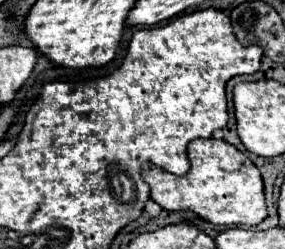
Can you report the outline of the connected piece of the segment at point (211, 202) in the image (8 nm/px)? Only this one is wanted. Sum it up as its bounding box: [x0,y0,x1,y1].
[143,138,267,226]

